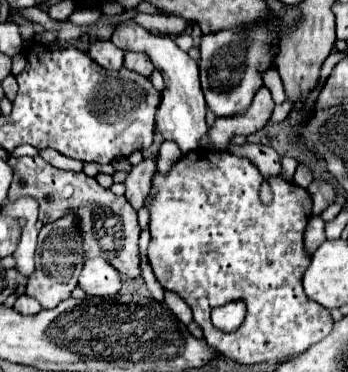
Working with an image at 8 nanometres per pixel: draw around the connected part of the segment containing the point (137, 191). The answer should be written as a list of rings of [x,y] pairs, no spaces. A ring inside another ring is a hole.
[[[156,155],[132,167],[126,179],[126,197],[134,209],[140,209],[144,205],[144,199],[152,187],[152,173],[156,173]]]

